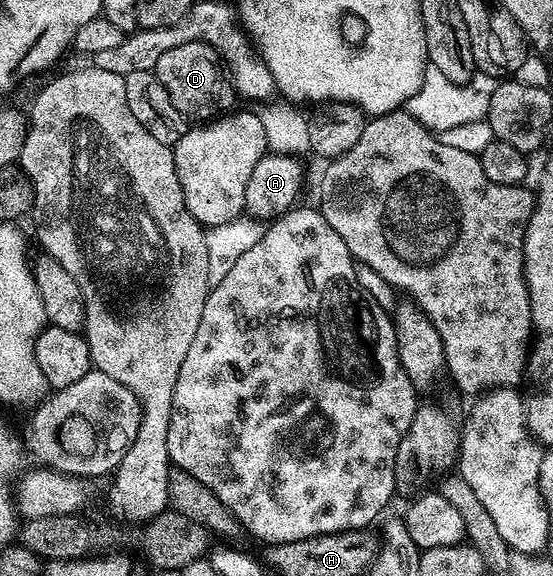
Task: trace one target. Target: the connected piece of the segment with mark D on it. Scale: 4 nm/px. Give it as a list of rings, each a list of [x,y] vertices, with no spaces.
[[[191,41],[173,49],[165,49],[156,58],[154,72],[162,87],[166,87],[166,95],[170,95],[174,107],[178,107],[178,111],[187,117],[189,122],[207,123],[227,114],[233,108],[233,82],[222,68],[220,54],[204,41]]]

